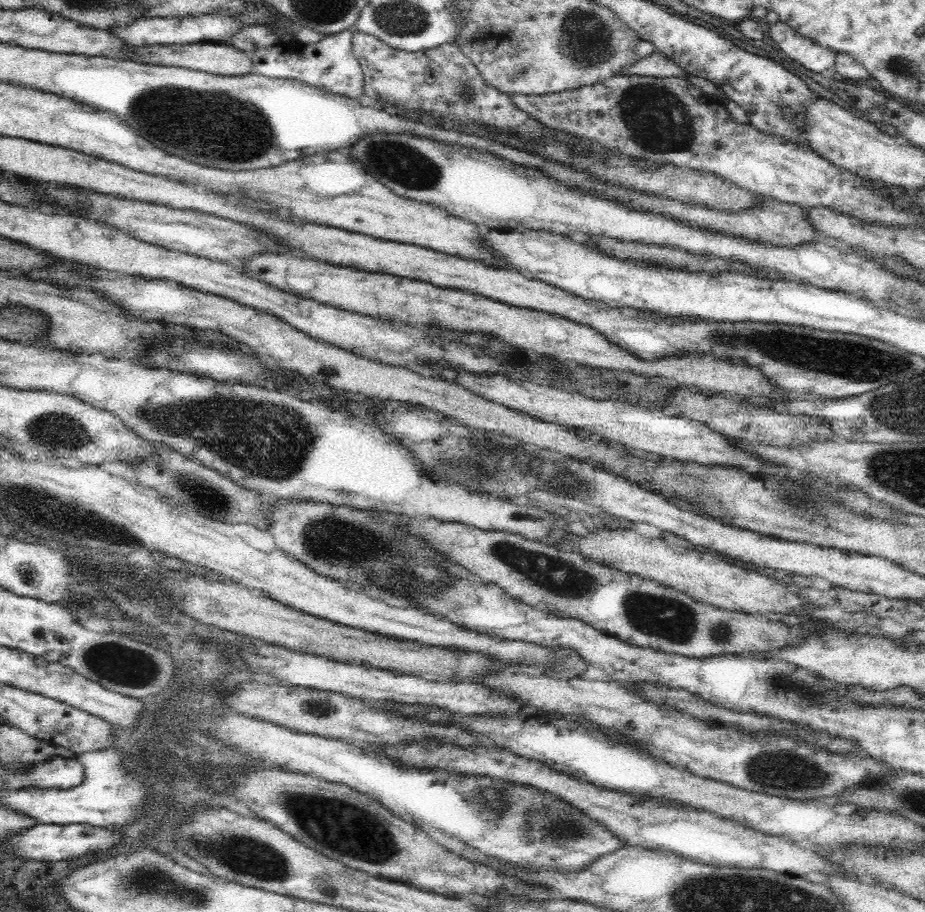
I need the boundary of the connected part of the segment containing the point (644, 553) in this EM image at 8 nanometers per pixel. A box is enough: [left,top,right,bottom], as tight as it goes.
[569,530,800,615]

